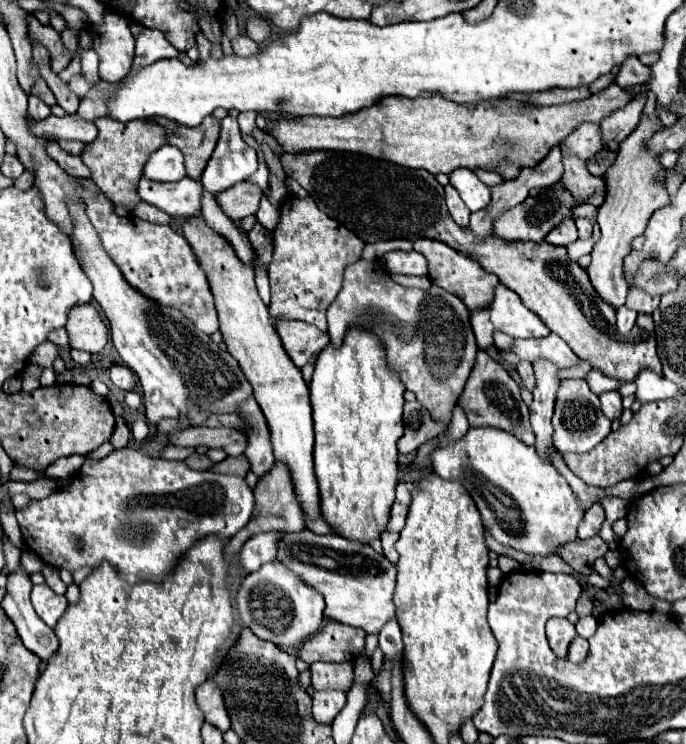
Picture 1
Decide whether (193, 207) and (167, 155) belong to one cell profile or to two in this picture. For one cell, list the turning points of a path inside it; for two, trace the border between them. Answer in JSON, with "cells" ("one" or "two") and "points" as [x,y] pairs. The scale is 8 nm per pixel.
{"cells":"two","points":[[143,176],[145,176],[147,179],[156,181],[157,183],[174,183],[177,181],[182,181],[186,176]]}

